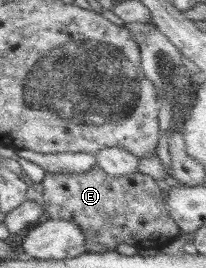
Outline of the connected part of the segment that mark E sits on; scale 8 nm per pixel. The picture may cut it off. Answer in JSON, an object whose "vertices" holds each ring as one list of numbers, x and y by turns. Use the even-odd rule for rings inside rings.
{"vertices":[[95,165,83,173,45,173,41,185,43,195,36,201,50,218,73,221,84,233,85,252,108,252,118,244,154,246,169,245,181,229,164,204,167,192,155,180,139,171,130,176,113,177]]}

